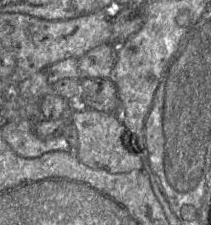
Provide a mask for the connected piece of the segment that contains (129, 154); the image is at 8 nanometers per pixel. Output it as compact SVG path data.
M79 107L73 111L70 123L75 126L78 136L74 154L87 167L111 173L127 173L143 169L141 151L136 151L137 147L131 143L133 139L121 121L121 112L106 114Z

